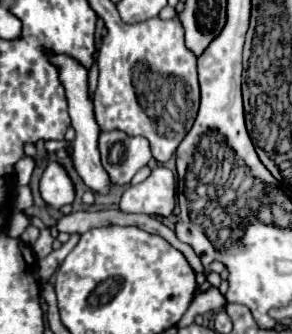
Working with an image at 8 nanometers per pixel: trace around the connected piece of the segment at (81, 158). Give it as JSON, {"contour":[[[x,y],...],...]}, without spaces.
{"contour":[[[53,55],[51,61],[59,67],[59,79],[65,85],[67,91],[67,101],[69,101],[69,115],[71,115],[71,127],[77,131],[77,137],[73,141],[73,163],[77,173],[81,175],[81,179],[85,181],[87,187],[91,187],[97,193],[107,193],[109,191],[109,179],[107,173],[101,167],[99,161],[99,149],[97,149],[97,137],[99,137],[99,125],[95,123],[95,115],[93,115],[93,105],[89,101],[89,93],[87,93],[87,71],[75,63],[75,59],[67,59],[65,55]]]}

